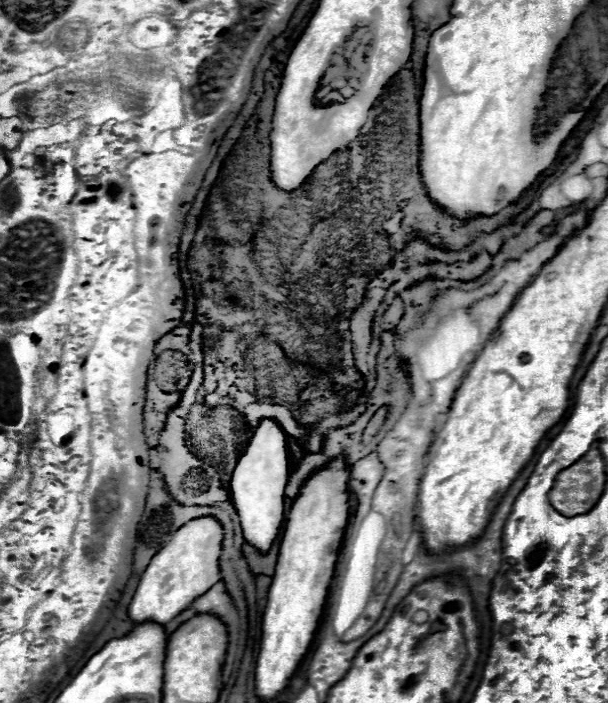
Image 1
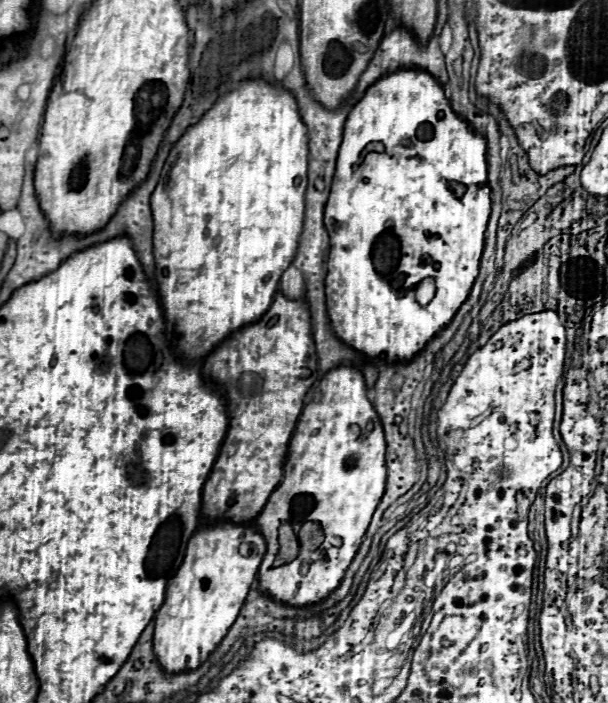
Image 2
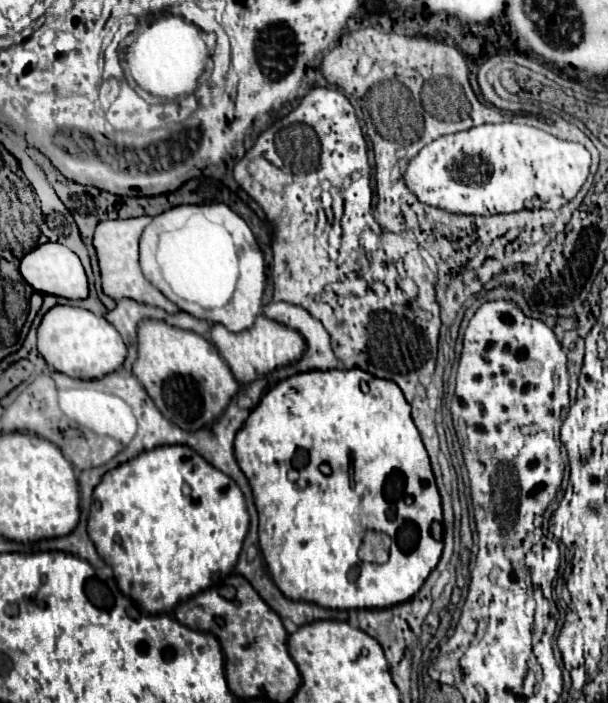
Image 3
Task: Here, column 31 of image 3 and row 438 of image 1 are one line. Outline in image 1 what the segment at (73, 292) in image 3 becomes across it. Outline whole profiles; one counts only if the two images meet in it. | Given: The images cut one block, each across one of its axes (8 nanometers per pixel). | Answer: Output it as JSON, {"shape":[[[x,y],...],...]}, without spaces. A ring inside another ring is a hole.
{"shape":[[[264,420],[256,428],[246,452],[240,456],[232,482],[230,482],[230,498],[238,512],[244,542],[266,554],[280,532],[284,520],[284,488],[288,482],[288,450],[282,428],[274,420]]]}

